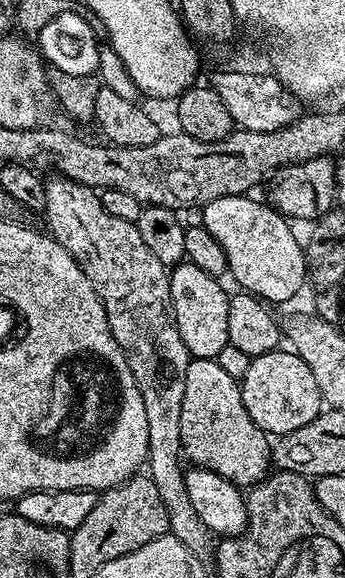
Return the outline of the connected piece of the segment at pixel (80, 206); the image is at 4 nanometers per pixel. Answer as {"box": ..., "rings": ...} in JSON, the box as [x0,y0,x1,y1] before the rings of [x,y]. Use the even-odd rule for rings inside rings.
{"box":[43,176,215,562],"rings":[[[64,176],[54,177],[45,182],[47,204],[43,217],[49,221],[47,230],[58,244],[67,248],[81,271],[91,280],[107,312],[112,335],[123,349],[143,396],[148,424],[147,472],[167,508],[168,531],[202,562],[210,561],[215,554],[215,536],[191,505],[181,457],[179,422],[191,355],[174,318],[168,267],[151,252],[151,248],[147,248],[136,222],[119,220],[103,208],[101,195],[96,189]]]}

